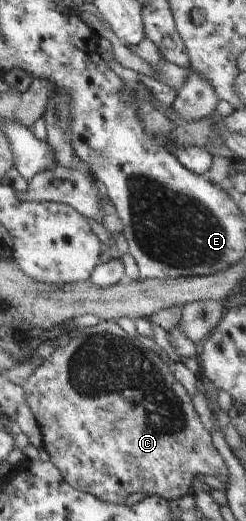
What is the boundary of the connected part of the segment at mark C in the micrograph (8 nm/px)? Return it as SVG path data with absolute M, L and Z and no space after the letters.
M116 321L100 322L96 326L82 328L77 335L72 335L67 345L57 348L33 372L33 375L23 383L27 405L32 409L34 418L42 433L44 449L49 453L51 463L59 470L63 479L77 491L94 495L97 499L114 504L123 504L133 493L145 493L147 496L156 495L166 500L192 494L193 478L199 475L213 475L225 485L229 485L229 470L226 461L214 446L211 434L205 429L195 411L192 399L186 393L183 385L173 376L168 364L153 350L145 347L136 337L130 336L119 327Z

